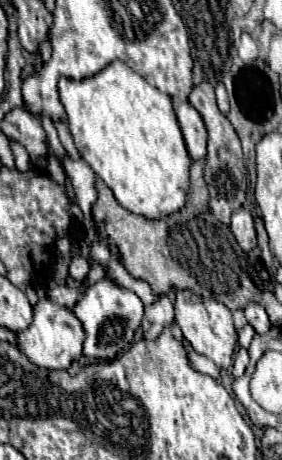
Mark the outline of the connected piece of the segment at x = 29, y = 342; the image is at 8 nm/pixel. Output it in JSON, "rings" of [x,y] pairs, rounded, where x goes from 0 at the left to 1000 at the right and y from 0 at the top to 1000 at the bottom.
{"rings":[[[121,617],[113,626],[135,643],[135,657],[121,670],[121,700],[106,704],[106,713],[57,722],[57,752],[128,796],[149,796],[163,804],[234,804],[234,800],[248,800],[248,791],[262,783],[277,783],[291,774],[291,739],[298,739],[291,704],[248,678],[248,670],[177,657],[156,617]]]}

